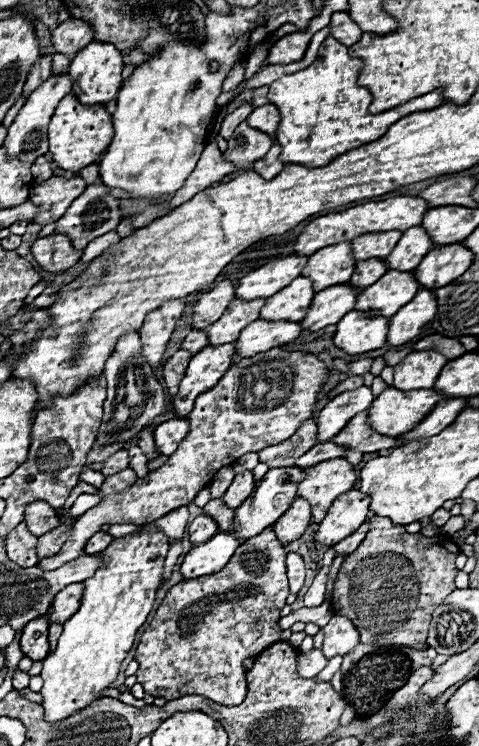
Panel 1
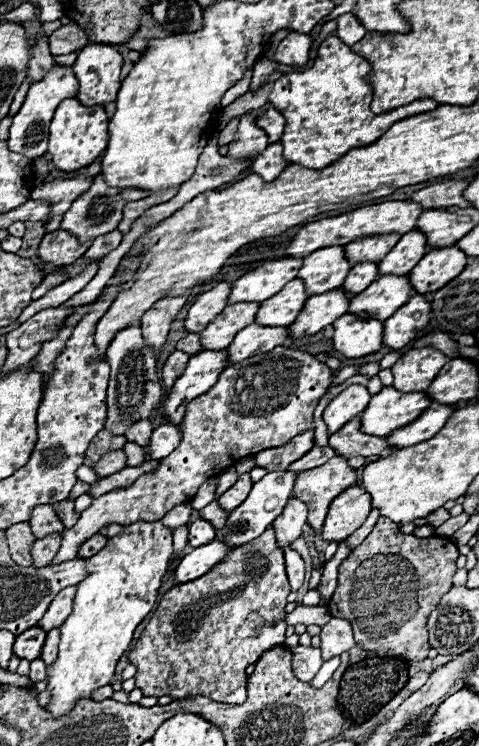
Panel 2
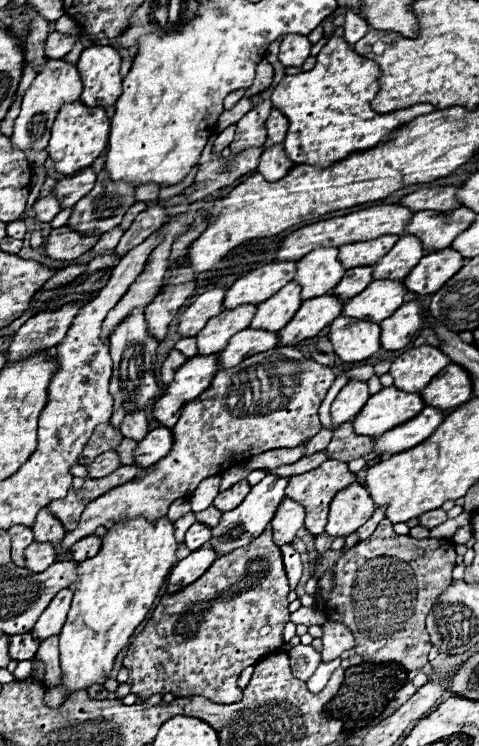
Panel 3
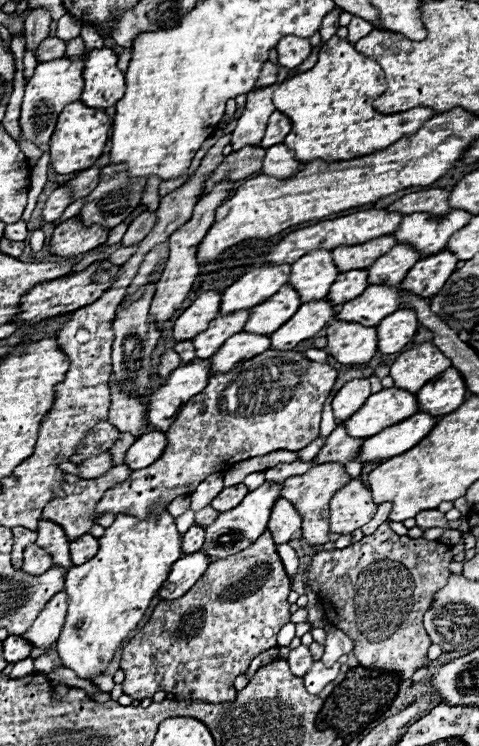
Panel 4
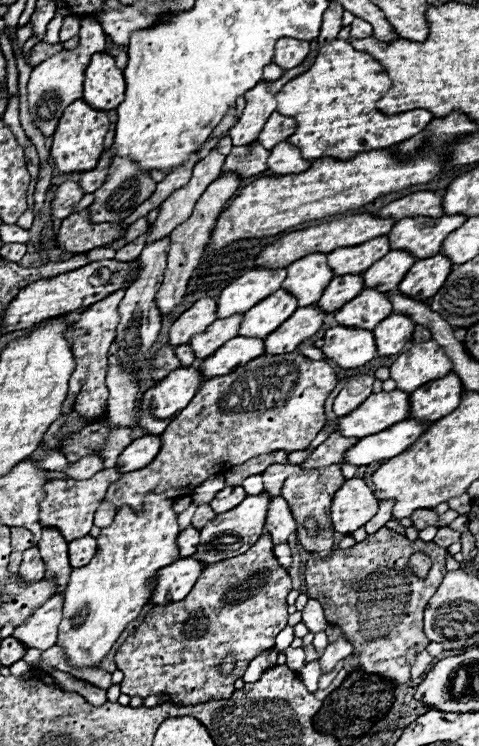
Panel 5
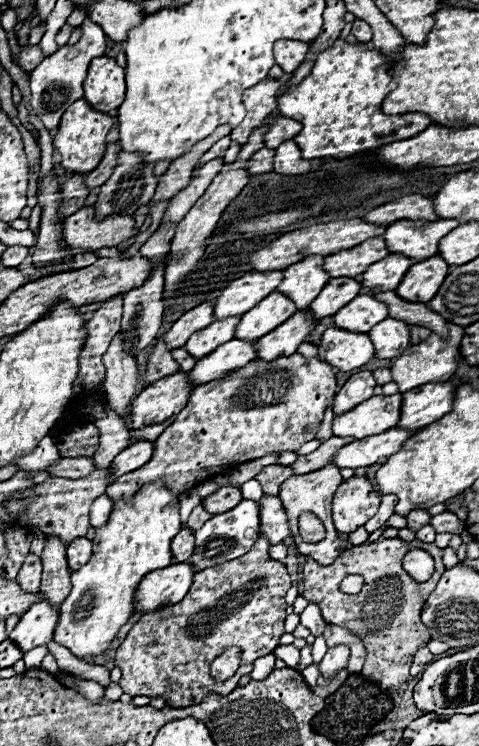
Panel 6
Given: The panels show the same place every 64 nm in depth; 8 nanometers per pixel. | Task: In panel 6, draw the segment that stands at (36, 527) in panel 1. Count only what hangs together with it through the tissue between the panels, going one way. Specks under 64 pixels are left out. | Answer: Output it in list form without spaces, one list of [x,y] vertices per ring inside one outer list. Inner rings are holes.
[[[46,536],[46,546],[42,550],[42,584],[40,590],[44,590],[44,600],[52,602],[56,608],[64,598],[68,596],[70,586],[70,570],[66,562],[66,544],[60,542],[60,538]]]

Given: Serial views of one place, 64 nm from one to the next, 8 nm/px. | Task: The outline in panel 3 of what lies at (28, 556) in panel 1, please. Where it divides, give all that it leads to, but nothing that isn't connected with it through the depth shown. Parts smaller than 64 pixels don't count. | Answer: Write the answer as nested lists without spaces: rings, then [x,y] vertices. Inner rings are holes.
[[[12,526],[8,530],[10,538],[12,538],[12,562],[16,566],[26,566],[24,560],[24,550],[34,542],[34,534],[28,526]]]

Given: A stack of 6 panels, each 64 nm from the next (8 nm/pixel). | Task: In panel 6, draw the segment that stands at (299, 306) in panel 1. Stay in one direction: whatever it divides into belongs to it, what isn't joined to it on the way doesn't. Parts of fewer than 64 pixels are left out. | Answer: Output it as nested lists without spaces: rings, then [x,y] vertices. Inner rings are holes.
[[[272,292],[252,310],[242,314],[240,324],[236,328],[236,338],[258,340],[270,330],[274,330],[276,326],[280,326],[280,322],[286,322],[294,312],[296,306],[288,296],[280,292]]]

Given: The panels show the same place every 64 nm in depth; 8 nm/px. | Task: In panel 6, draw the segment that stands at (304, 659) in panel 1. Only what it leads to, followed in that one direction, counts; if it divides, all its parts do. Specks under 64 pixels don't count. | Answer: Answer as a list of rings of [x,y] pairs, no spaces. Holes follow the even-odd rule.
[[[288,644],[288,646],[278,646],[278,648],[274,650],[274,654],[276,654],[276,658],[282,658],[288,668],[296,668],[298,662],[300,662],[300,650],[294,648],[292,644]]]

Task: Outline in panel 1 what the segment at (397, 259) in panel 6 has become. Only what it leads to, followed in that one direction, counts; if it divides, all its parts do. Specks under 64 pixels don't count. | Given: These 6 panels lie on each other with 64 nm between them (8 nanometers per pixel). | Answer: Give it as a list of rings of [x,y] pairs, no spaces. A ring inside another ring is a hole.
[[[412,226],[412,230],[402,232],[402,238],[396,244],[396,250],[392,250],[392,254],[384,258],[384,262],[390,270],[410,272],[422,262],[422,258],[432,248],[434,248],[434,242],[428,236],[428,232],[422,226]]]

